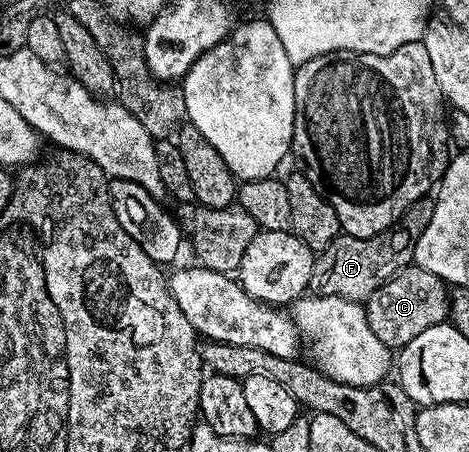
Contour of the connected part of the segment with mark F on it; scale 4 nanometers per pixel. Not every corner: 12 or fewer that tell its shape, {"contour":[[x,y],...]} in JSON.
{"contour":[[435,199],[373,237],[340,233],[318,252],[311,287],[365,301],[412,266]]}

